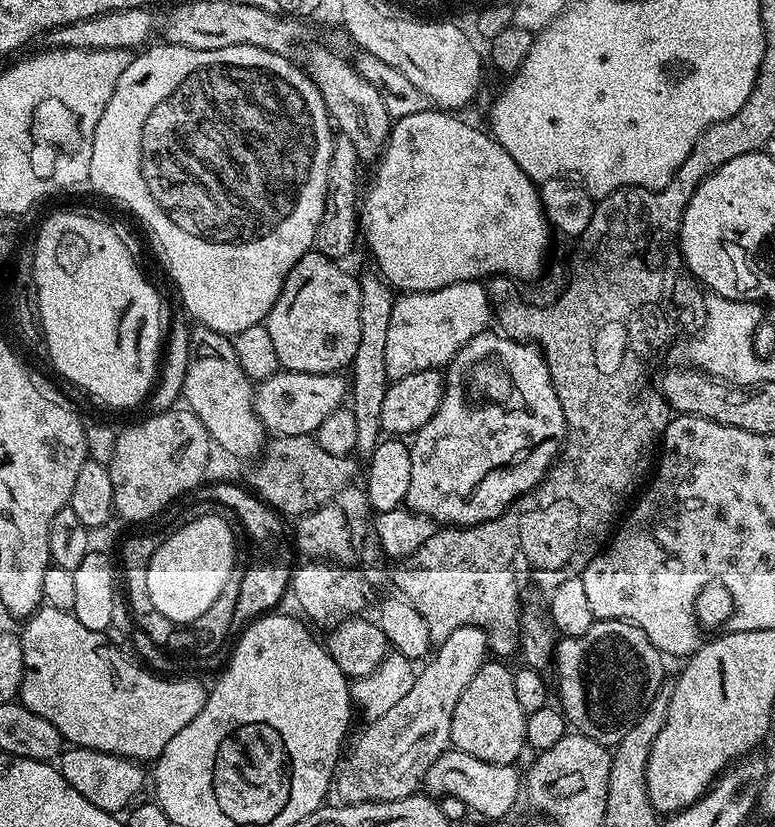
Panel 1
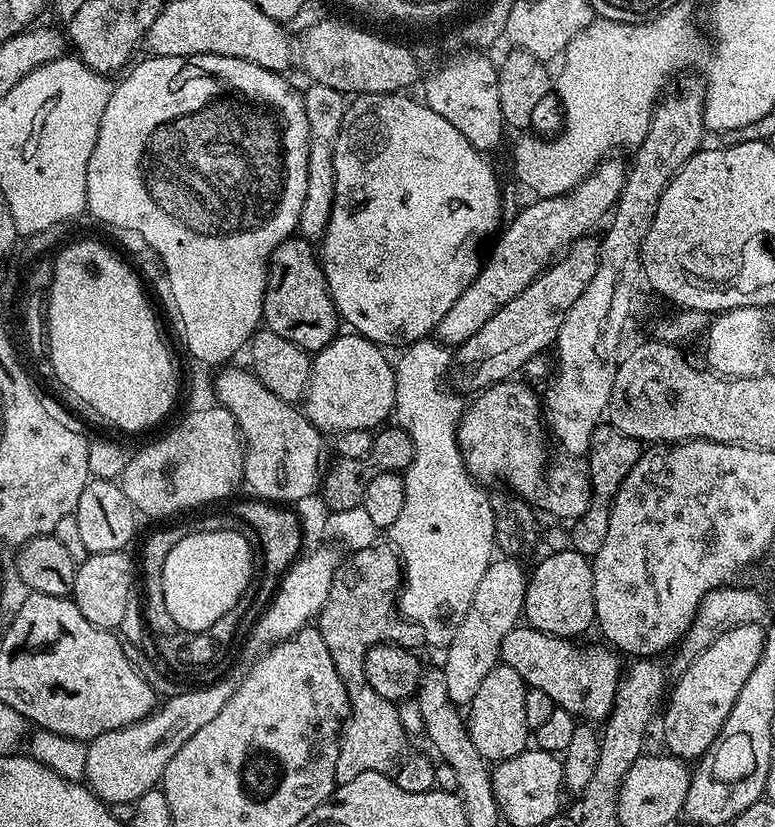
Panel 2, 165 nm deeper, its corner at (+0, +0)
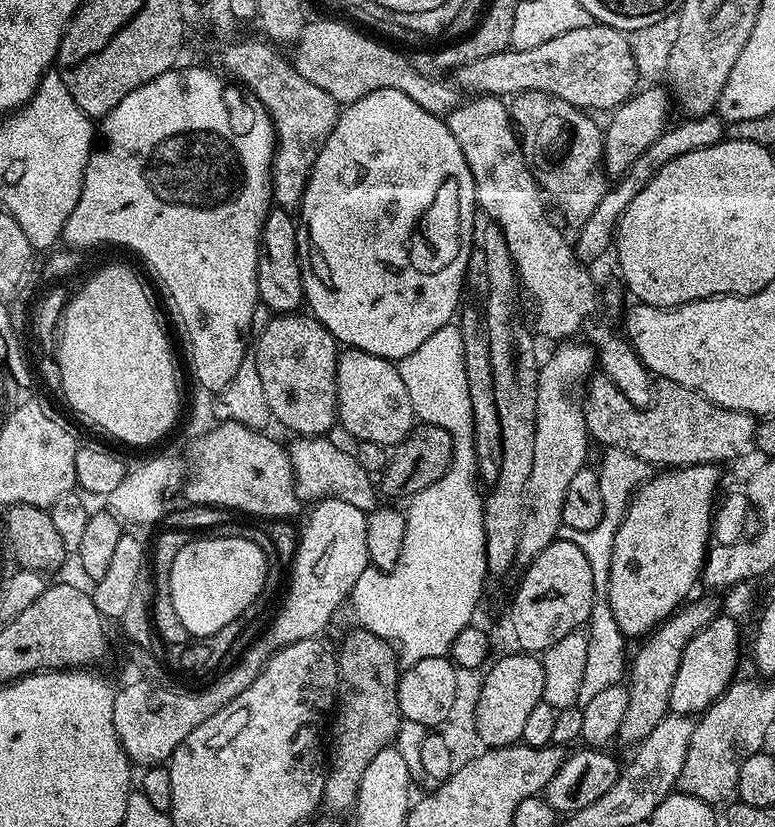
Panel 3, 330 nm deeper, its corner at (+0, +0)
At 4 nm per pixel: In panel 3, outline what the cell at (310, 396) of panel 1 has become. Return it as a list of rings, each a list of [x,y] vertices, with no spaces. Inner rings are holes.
[[[348,348],[340,353],[340,361],[336,367],[336,385],[338,386],[338,424],[353,436],[353,441],[369,440],[385,446],[395,446],[411,434],[417,423],[416,411],[410,402],[410,394],[406,394],[406,385],[402,382],[399,367],[393,361],[374,354],[366,354],[357,348]]]

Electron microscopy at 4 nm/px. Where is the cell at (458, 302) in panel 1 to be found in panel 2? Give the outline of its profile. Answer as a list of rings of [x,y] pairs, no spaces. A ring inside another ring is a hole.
[[[613,154],[603,160],[571,192],[565,192],[562,196],[533,199],[516,218],[507,221],[508,229],[495,237],[497,240],[492,248],[492,257],[489,260],[487,257],[474,282],[466,286],[458,302],[454,302],[454,306],[446,310],[442,322],[438,322],[434,329],[435,339],[445,346],[464,344],[466,338],[470,338],[496,311],[506,306],[510,298],[518,298],[518,294],[522,294],[522,290],[526,290],[526,286],[530,286],[530,282],[534,282],[534,278],[538,278],[561,255],[562,250],[567,250],[581,236],[589,235],[593,231],[592,227],[600,219],[603,221],[616,207],[624,180],[628,176],[625,161],[620,161],[618,157]]]

